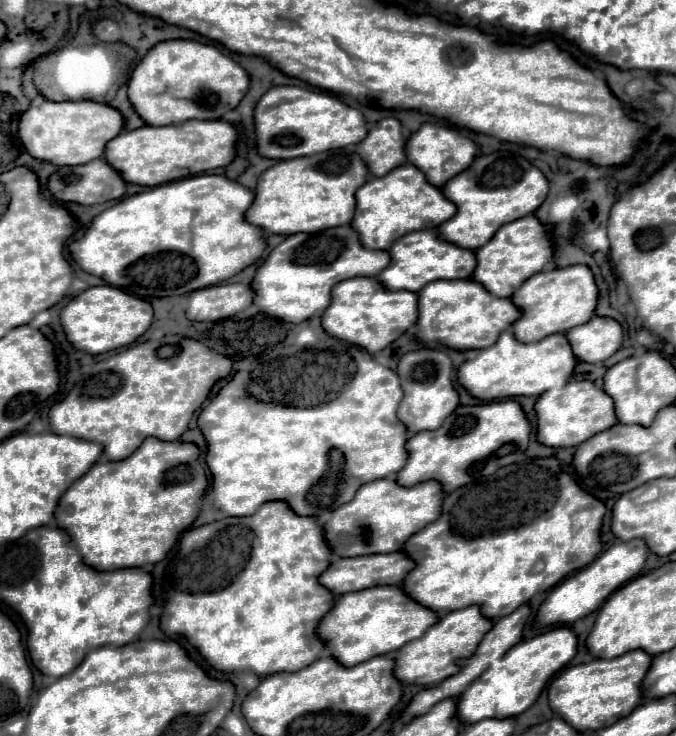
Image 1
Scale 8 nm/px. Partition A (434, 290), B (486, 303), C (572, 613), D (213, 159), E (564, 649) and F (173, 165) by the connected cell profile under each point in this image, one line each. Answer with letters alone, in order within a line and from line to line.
A B
C
D F
E

